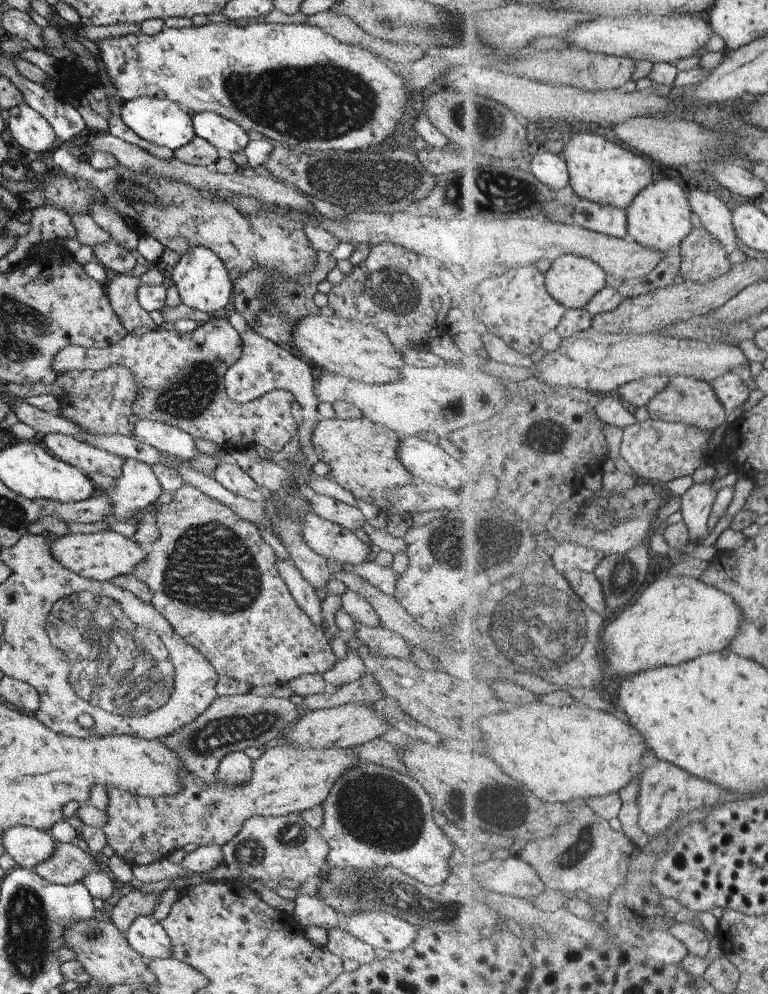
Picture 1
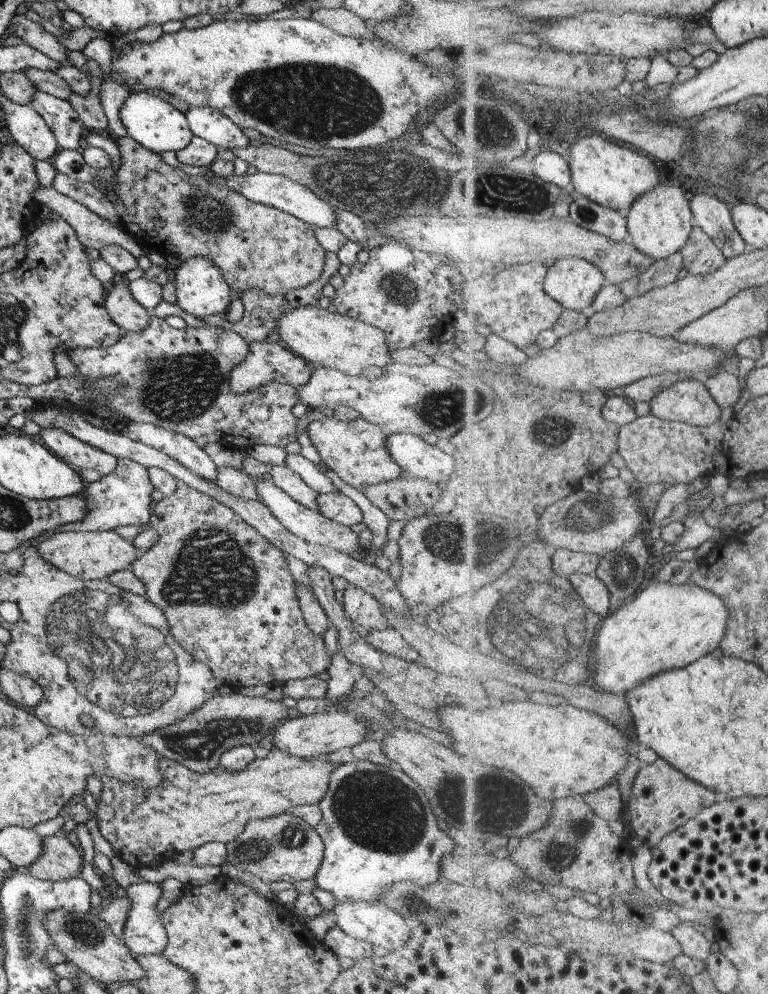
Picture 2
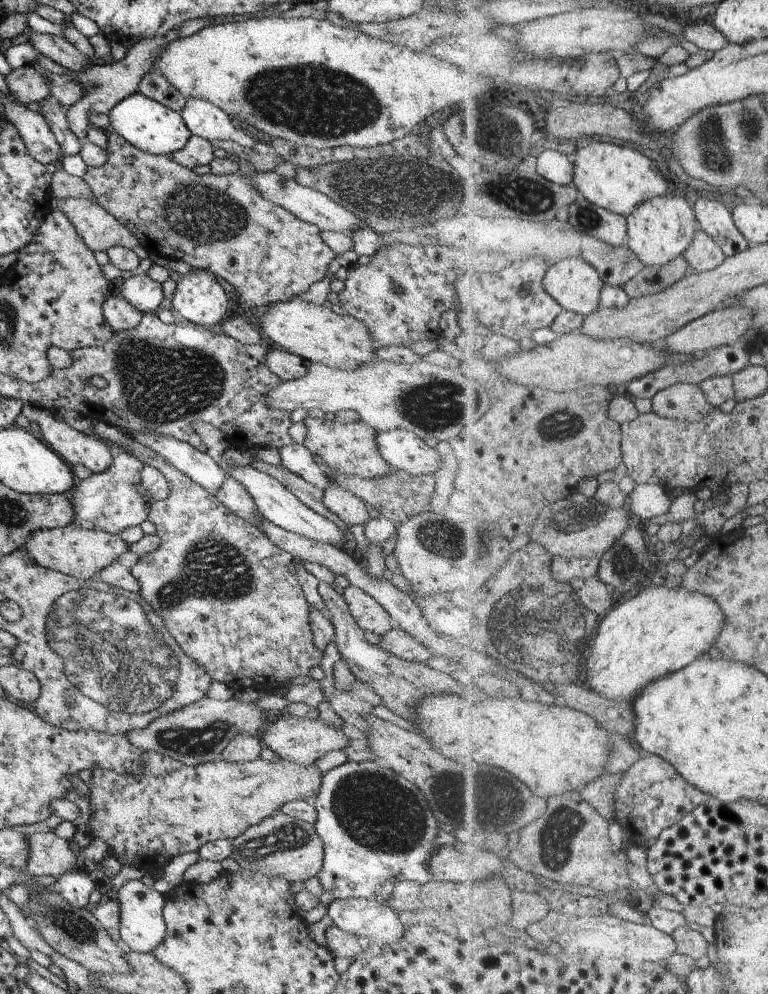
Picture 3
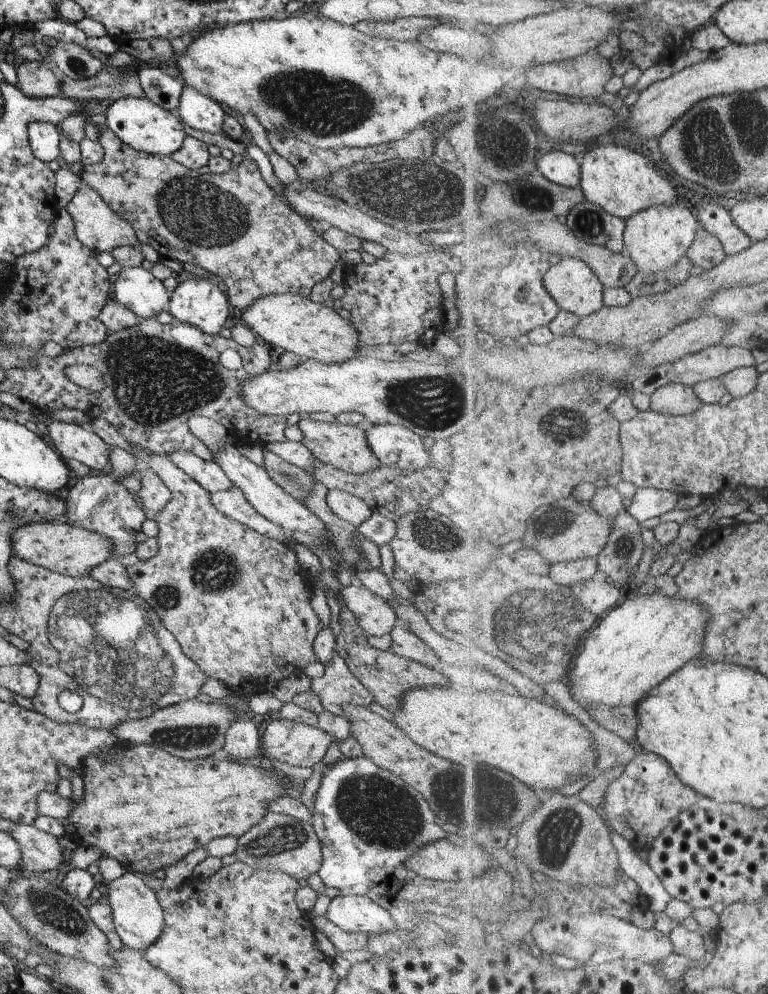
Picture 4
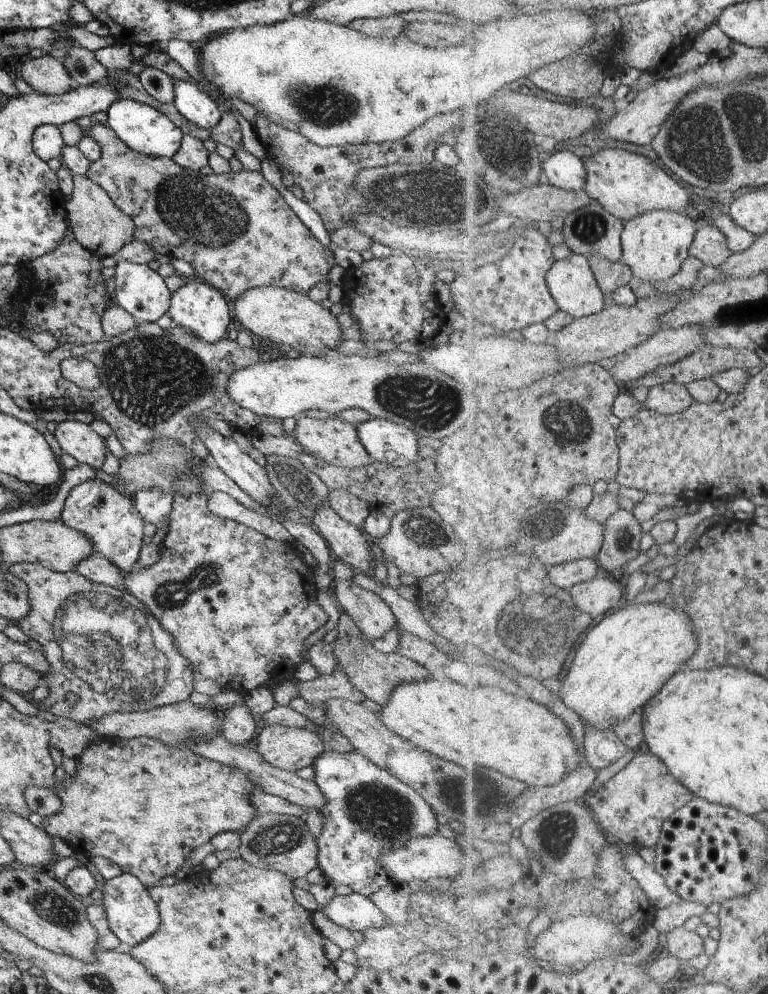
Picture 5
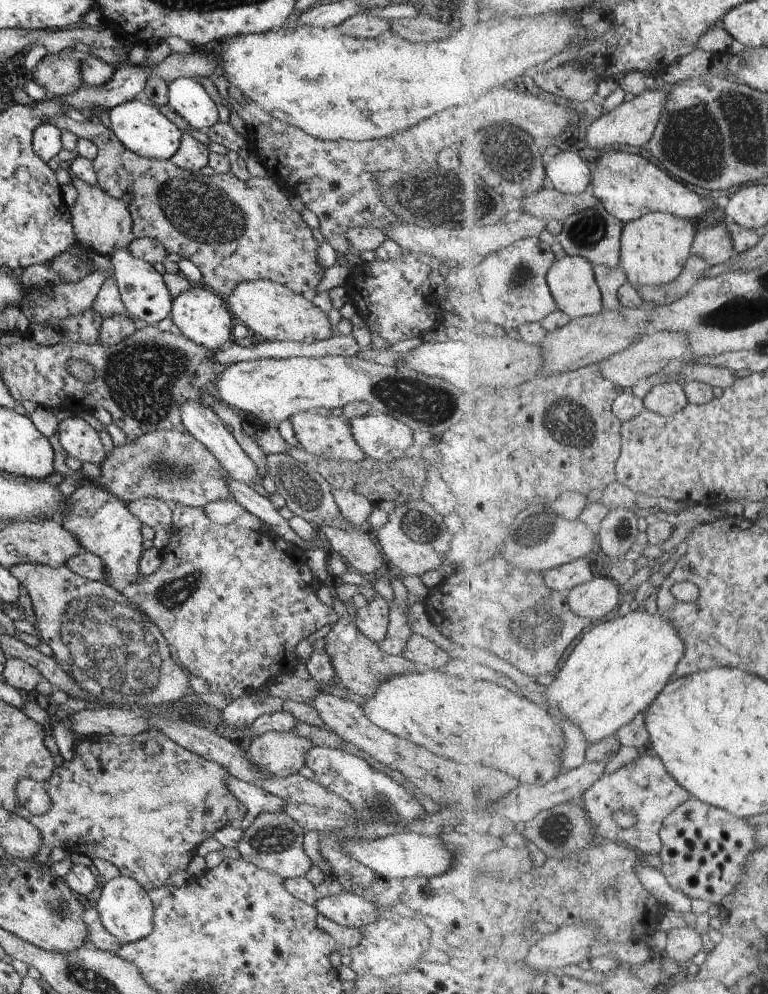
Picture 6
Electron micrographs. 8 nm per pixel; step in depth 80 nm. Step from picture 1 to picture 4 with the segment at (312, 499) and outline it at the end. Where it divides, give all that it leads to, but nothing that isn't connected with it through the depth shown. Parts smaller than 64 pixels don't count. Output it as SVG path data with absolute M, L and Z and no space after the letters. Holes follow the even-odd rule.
M331 489L324 496L326 505L345 522L358 527L372 513L370 508L347 491Z

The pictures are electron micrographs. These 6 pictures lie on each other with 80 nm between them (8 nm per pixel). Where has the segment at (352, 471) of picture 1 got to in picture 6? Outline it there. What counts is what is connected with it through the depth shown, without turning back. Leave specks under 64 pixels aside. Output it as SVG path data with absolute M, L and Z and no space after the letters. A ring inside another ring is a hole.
M318 410L295 412L289 416L289 422L297 439L298 446L307 453L323 458L324 460L359 462L365 458L361 448L355 444L349 432L347 419L342 416L319 414Z

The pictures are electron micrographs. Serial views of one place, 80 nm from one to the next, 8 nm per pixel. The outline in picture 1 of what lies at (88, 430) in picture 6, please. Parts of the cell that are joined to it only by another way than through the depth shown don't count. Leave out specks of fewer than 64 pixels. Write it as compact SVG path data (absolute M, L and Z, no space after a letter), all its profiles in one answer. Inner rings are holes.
M45 433L42 439L49 455L71 465L84 475L99 472L115 480L121 474L125 460L123 457L61 433Z

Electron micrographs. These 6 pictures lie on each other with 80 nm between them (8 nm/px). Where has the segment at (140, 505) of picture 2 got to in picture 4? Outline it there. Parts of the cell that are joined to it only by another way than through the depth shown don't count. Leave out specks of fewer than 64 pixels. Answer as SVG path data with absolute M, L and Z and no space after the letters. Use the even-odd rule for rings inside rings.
M110 448L108 462L111 464L111 471L107 474L97 474L96 476L85 475L78 481L71 482L62 493L65 505L65 522L72 526L101 533L112 542L111 556L119 556L134 552L136 547L133 534L140 530L141 524L145 520L137 498L130 491L128 492L121 484L117 483L117 478L127 475L135 475L139 468L137 458L131 453L119 448Z

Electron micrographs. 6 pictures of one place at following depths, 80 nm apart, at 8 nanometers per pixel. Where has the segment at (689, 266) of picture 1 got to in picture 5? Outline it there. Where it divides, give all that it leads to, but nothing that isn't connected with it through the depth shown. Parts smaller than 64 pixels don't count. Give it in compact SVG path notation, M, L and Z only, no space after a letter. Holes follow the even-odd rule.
M704 221L690 248L690 256L697 257L707 266L718 268L731 256L728 238L720 228Z

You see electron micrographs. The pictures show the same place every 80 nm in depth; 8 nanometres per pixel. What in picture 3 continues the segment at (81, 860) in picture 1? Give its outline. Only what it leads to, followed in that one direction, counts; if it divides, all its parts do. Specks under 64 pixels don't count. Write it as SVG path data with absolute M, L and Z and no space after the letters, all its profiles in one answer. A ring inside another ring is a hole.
M53 832L28 834L28 857L23 871L30 876L52 876L54 879L78 868L67 840Z

